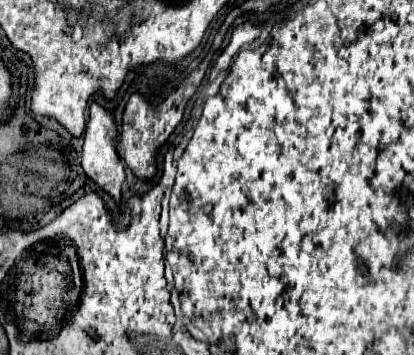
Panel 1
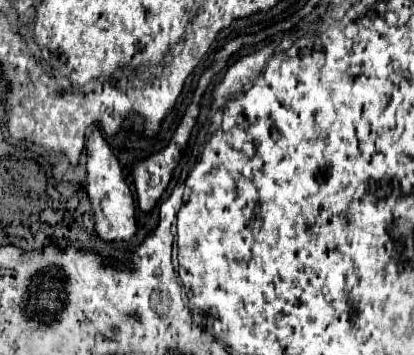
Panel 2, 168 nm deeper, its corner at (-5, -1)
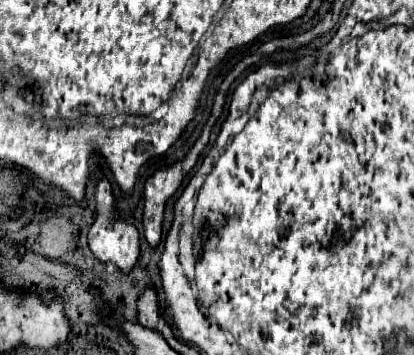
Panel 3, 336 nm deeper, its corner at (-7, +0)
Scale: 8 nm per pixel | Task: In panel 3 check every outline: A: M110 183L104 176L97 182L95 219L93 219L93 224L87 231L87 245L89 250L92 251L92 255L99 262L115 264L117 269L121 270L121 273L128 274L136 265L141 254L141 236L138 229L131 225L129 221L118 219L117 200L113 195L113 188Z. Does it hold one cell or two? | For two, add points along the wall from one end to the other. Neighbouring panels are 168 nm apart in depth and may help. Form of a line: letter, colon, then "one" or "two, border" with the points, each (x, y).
A: one

